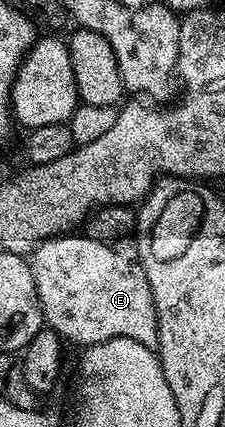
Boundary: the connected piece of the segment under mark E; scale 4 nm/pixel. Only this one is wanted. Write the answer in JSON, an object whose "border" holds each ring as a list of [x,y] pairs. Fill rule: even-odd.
{"border":[[[84,234],[52,236],[35,247],[28,256],[32,278],[41,303],[43,321],[65,341],[86,347],[112,338],[131,338],[142,345],[155,347],[158,343],[155,303],[151,286],[142,264],[114,250],[107,241],[88,238]]]}

